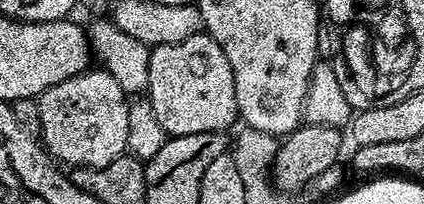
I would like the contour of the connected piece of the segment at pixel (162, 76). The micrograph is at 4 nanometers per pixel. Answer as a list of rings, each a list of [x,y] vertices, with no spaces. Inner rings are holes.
[[[209,34],[184,38],[184,42],[151,48],[148,82],[150,83],[149,102],[167,137],[205,132],[225,133],[226,128],[232,127],[234,120],[236,124],[239,119],[232,66],[228,66],[228,58],[224,58],[224,50],[220,50],[220,46]]]

